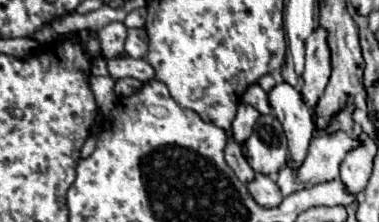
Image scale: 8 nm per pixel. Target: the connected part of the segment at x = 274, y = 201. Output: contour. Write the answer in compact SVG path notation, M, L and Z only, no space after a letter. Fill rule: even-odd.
M255 174L255 178L249 180L245 186L255 202L261 206L277 206L283 200L283 194L275 186L275 182L265 174Z

